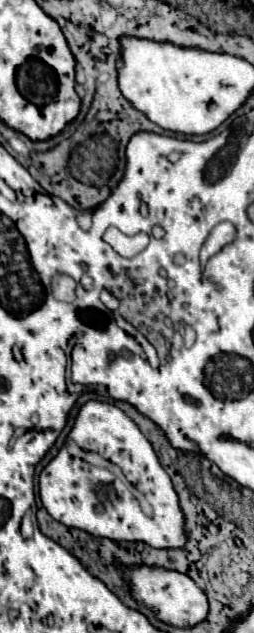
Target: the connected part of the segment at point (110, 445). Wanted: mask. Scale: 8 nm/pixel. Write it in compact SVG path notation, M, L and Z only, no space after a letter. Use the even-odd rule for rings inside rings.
M87 401L79 409L69 439L83 451L99 453L103 459L117 465L123 471L123 479L105 467L91 465L81 457L69 455L67 449L61 449L39 475L41 503L53 519L101 539L141 541L155 549L183 549L189 543L185 515L171 477L161 467L151 443L119 407L101 401ZM139 495L145 495L153 509L153 517L143 513Z

